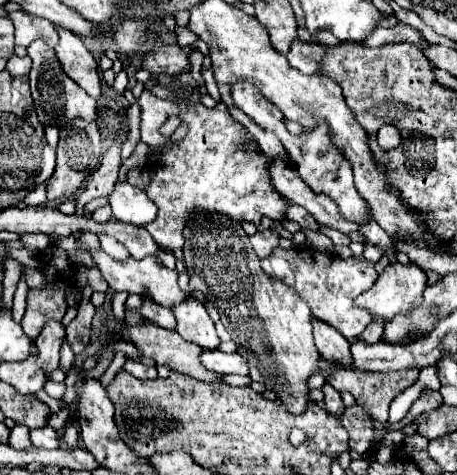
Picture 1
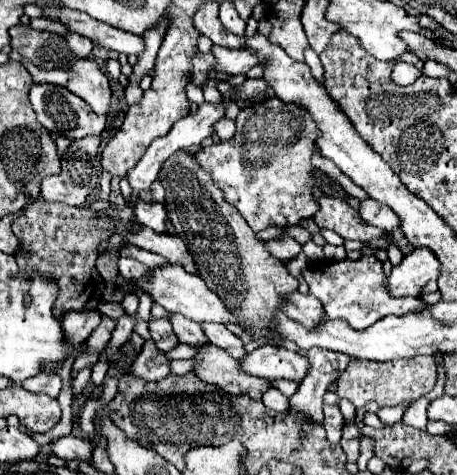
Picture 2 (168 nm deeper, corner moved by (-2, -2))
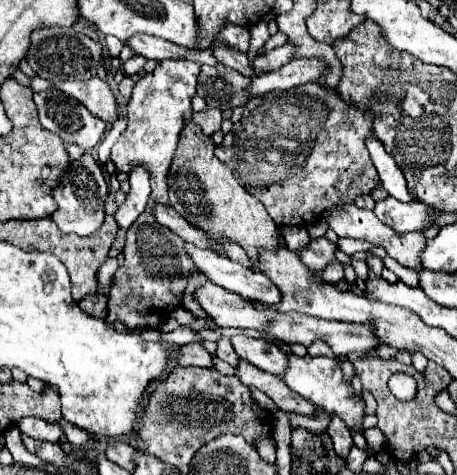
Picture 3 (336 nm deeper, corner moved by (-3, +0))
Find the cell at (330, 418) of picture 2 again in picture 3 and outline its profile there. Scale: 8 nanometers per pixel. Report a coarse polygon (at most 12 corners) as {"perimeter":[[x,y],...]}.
{"perimeter":[[337,415],[327,427],[335,453],[345,459],[353,447],[349,427]]}

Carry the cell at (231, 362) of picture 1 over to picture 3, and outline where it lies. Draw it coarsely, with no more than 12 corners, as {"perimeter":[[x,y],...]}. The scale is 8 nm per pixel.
{"perimeter":[[289,355],[291,391],[363,433],[365,401],[335,357]]}

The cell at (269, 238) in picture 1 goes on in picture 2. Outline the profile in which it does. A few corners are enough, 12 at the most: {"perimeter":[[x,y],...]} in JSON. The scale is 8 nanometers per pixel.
{"perimeter":[[290,235],[266,241],[280,261],[290,261],[302,249]]}

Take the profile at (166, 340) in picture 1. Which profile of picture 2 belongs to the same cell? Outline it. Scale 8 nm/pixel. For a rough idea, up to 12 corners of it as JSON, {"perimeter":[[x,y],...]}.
{"perimeter":[[194,345],[194,373],[230,395],[260,399],[266,379],[242,373],[216,345]]}

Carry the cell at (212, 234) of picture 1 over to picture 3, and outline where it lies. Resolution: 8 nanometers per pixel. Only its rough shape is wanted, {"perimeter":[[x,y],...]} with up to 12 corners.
{"perimeter":[[187,119],[171,207],[257,263],[277,225]]}

